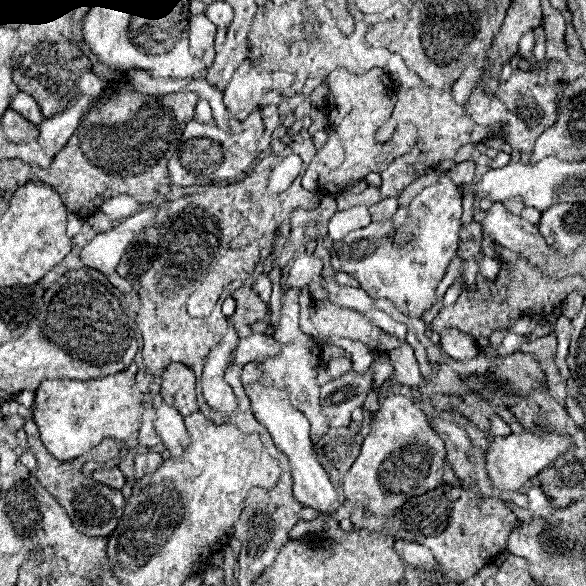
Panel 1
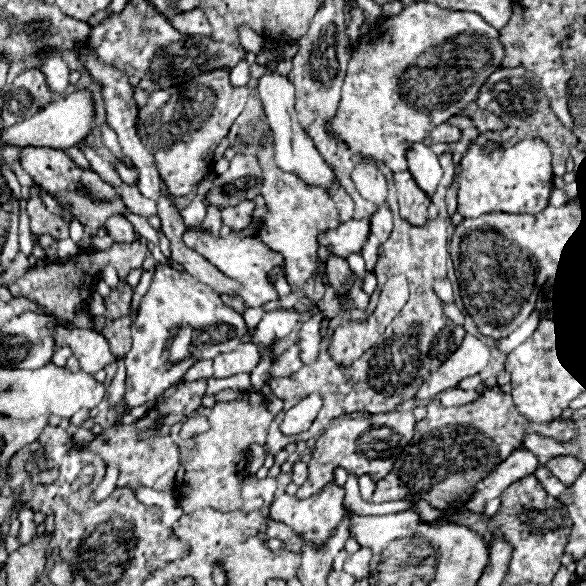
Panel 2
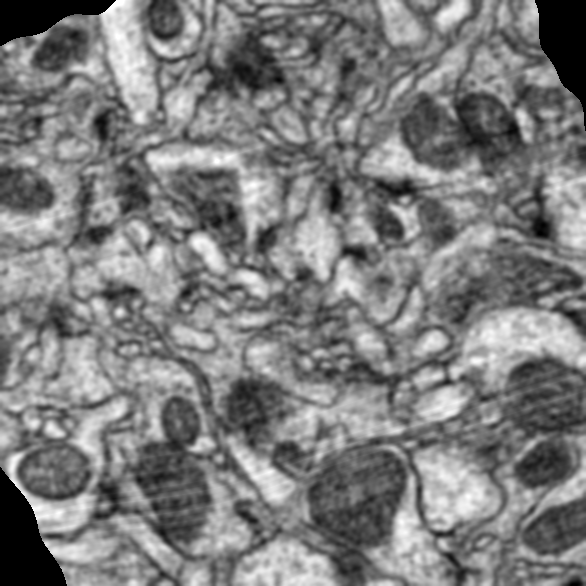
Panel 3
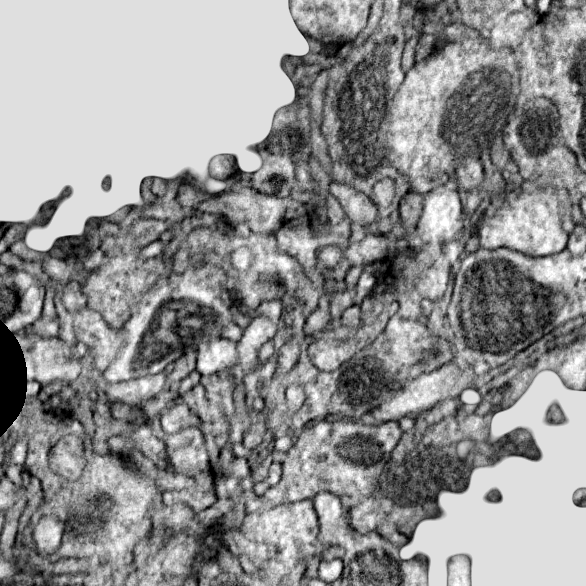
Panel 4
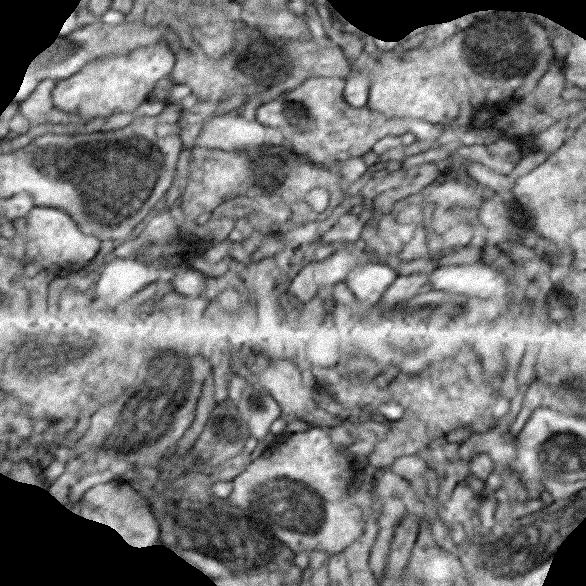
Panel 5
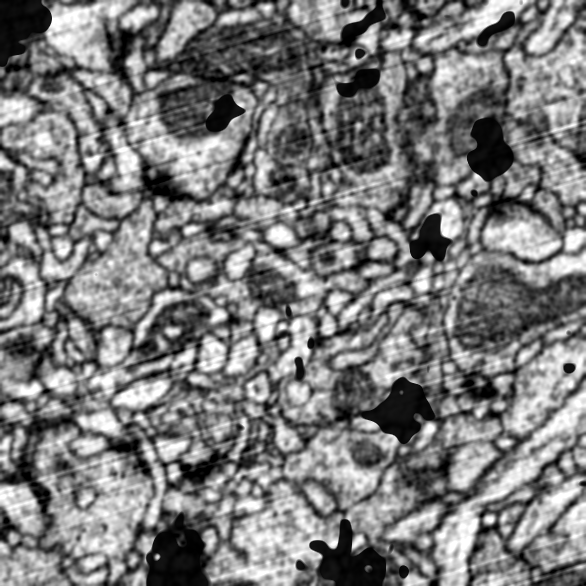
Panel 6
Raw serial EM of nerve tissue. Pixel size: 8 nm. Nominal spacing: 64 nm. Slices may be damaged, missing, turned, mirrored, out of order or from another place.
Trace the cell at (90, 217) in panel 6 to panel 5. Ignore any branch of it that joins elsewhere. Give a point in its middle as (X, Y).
(457, 469)

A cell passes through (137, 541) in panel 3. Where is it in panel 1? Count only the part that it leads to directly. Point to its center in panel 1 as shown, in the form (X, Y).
(52, 133)

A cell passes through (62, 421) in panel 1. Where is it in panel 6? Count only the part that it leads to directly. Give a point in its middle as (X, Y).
(515, 227)

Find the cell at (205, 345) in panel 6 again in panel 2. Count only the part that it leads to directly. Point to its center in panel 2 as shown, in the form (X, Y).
(243, 361)

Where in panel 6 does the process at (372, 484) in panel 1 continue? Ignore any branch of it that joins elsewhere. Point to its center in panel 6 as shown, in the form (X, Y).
(191, 130)

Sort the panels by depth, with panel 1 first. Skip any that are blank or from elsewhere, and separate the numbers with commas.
1, 2, 3, 4, 5, 6

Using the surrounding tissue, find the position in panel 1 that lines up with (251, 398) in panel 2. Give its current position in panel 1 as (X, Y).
(332, 185)

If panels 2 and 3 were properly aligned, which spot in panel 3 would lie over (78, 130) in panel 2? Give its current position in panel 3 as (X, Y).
(406, 50)

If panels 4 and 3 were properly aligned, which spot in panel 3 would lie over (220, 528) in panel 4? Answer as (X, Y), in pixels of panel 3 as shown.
(57, 315)

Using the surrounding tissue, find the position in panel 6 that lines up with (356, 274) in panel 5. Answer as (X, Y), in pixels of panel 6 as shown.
(228, 355)

